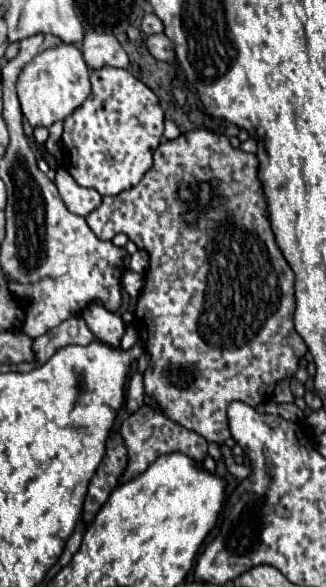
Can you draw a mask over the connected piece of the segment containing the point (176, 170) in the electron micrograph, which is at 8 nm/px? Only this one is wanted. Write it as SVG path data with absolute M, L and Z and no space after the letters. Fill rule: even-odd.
M207 129L181 133L177 139L161 143L155 149L151 171L147 171L147 175L135 187L131 187L131 189L127 189L127 191L123 191L119 195L113 195L113 197L103 197L101 205L95 211L91 211L91 215L87 215L87 223L93 229L93 233L103 241L113 239L117 233L125 233L139 249L145 249L149 253L149 271L145 275L145 287L143 287L143 291L139 295L139 301L137 301L137 307L135 307L135 319L133 319L135 329L137 329L137 321L139 321L141 341L145 345L145 351L149 351L149 357L151 357L149 367L145 371L145 391L147 391L147 395L159 405L163 415L167 415L173 423L179 423L181 427L203 435L207 439L207 443L217 443L219 447L225 445L225 441L231 437L229 425L225 425L227 405L233 403L235 399L239 399L239 401L243 401L247 405L259 405L263 401L269 401L273 397L275 385L285 377L293 377L297 373L299 359L307 353L305 341L301 339L301 335L293 327L293 311L295 311L293 271L291 271L289 263L285 261L281 249L277 247L275 235L273 235L271 225L269 225L267 197L263 193L263 183L259 179L259 159L257 159L257 155L235 149L225 135L215 135L215 133L211 133ZM199 181L211 181L213 187L215 187L215 197L211 201L211 207L199 219L199 223L195 227L183 225L183 233L175 237L175 223L185 223L183 213L187 211L187 205L181 203L177 191L183 185L195 185Z

